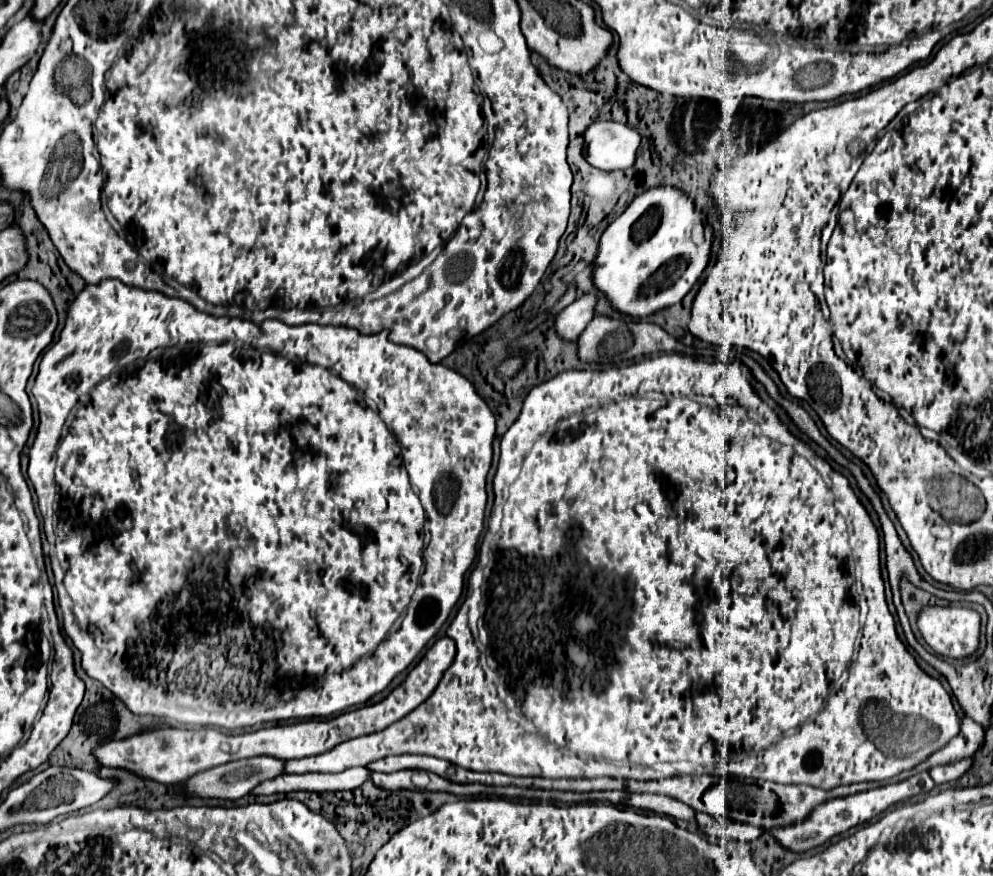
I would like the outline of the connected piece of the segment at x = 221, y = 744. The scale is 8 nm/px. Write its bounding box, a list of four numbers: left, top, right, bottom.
[98,638,456,784]

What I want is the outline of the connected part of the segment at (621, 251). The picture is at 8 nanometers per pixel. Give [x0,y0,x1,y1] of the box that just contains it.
[594,186,714,318]

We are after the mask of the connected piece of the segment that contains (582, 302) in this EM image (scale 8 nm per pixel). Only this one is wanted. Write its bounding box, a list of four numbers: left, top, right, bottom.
[556,294,598,340]

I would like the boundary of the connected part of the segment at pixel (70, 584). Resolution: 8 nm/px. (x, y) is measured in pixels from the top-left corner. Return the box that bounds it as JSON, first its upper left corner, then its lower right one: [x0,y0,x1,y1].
[28,280,496,730]

